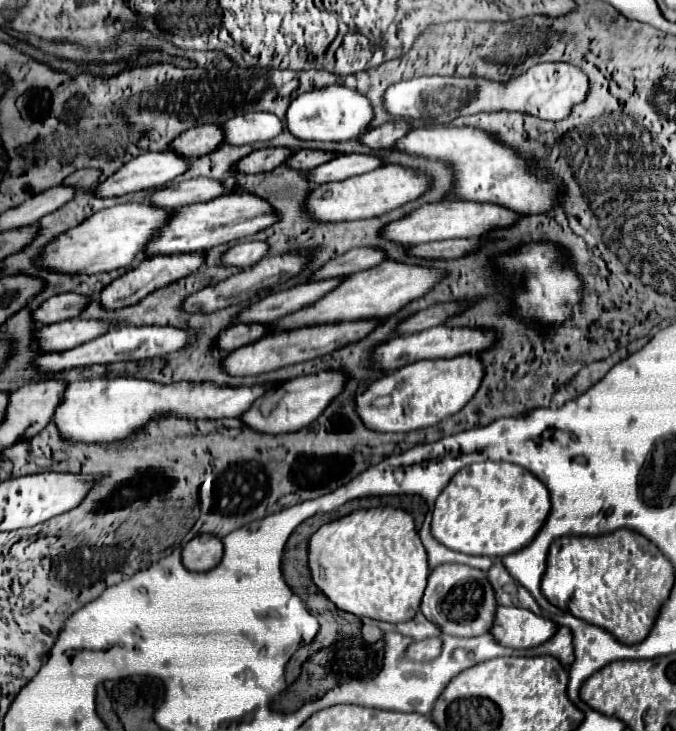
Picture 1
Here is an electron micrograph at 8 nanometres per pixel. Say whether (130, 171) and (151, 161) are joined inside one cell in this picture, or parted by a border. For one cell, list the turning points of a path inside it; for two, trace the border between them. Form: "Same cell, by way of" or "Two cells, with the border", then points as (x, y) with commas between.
Same cell, by way of (139, 167)

